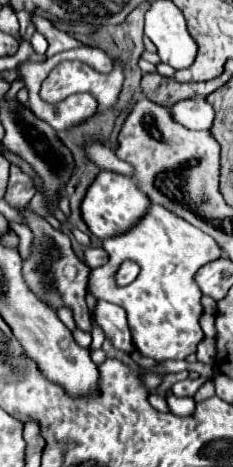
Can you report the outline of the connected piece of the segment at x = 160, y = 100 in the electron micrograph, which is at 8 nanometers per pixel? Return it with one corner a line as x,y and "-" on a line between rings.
144,73
142,75
142,93
150,101
170,107
176,101
202,97
212,89
206,83
178,83
172,77
162,77
160,73

